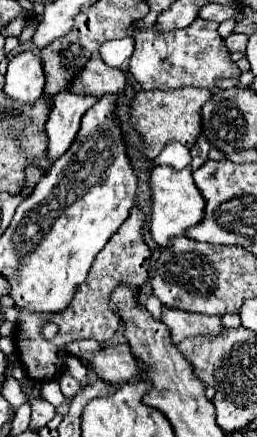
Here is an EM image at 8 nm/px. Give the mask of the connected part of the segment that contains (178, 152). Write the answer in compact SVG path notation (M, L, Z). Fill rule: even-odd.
M172 142L164 146L164 152L156 158L156 164L168 164L174 168L186 168L192 162L192 154L186 146L180 146L178 142Z

